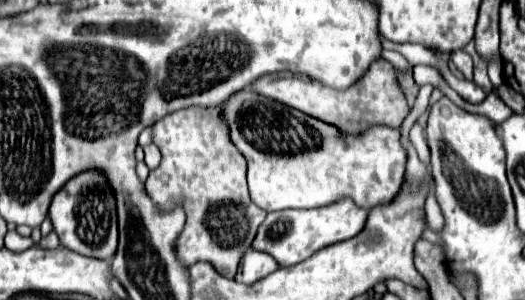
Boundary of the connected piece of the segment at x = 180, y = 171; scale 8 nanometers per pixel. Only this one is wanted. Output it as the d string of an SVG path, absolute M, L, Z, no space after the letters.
M180 109L170 113L152 125L152 143L162 151L162 163L150 171L146 181L146 193L152 197L160 211L172 211L182 205L186 213L186 223L176 239L176 255L184 265L194 265L198 261L208 261L224 277L234 277L244 251L252 245L254 235L264 221L266 213L252 203L246 185L246 159L228 141L228 129L220 121L220 109Z

